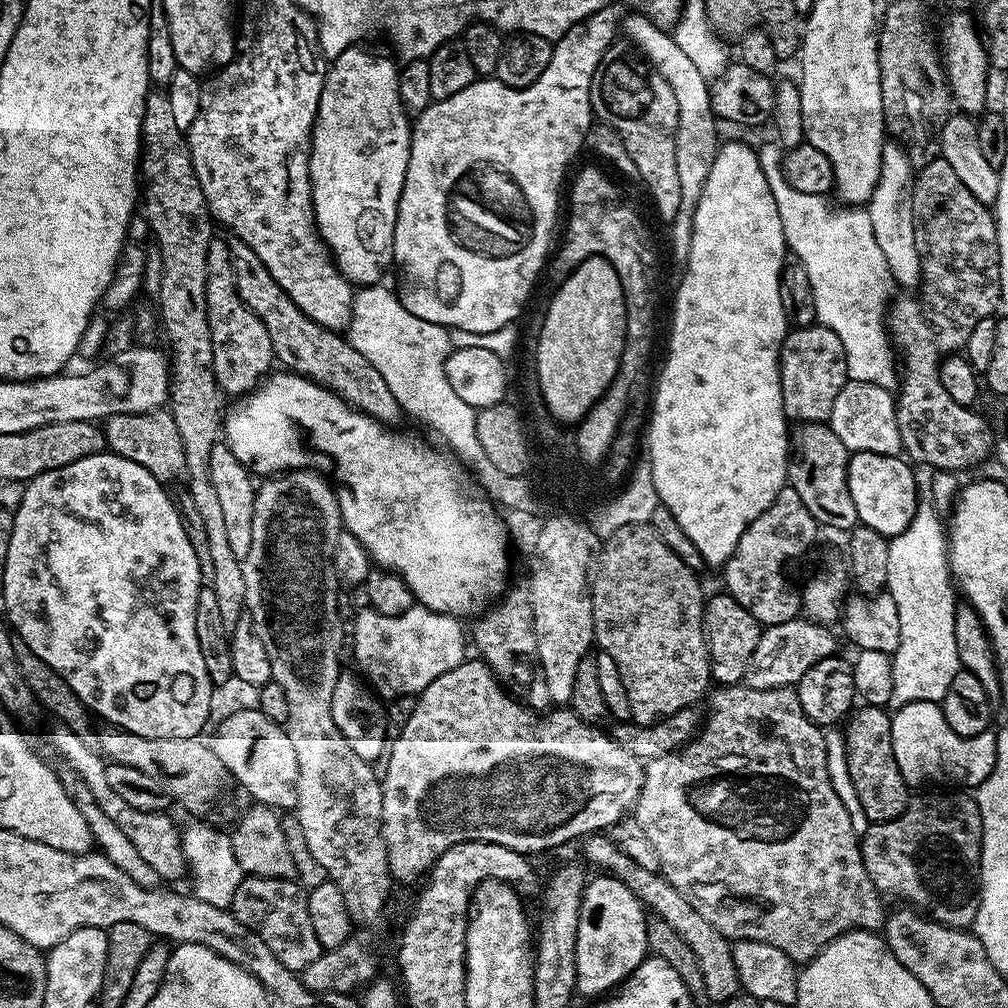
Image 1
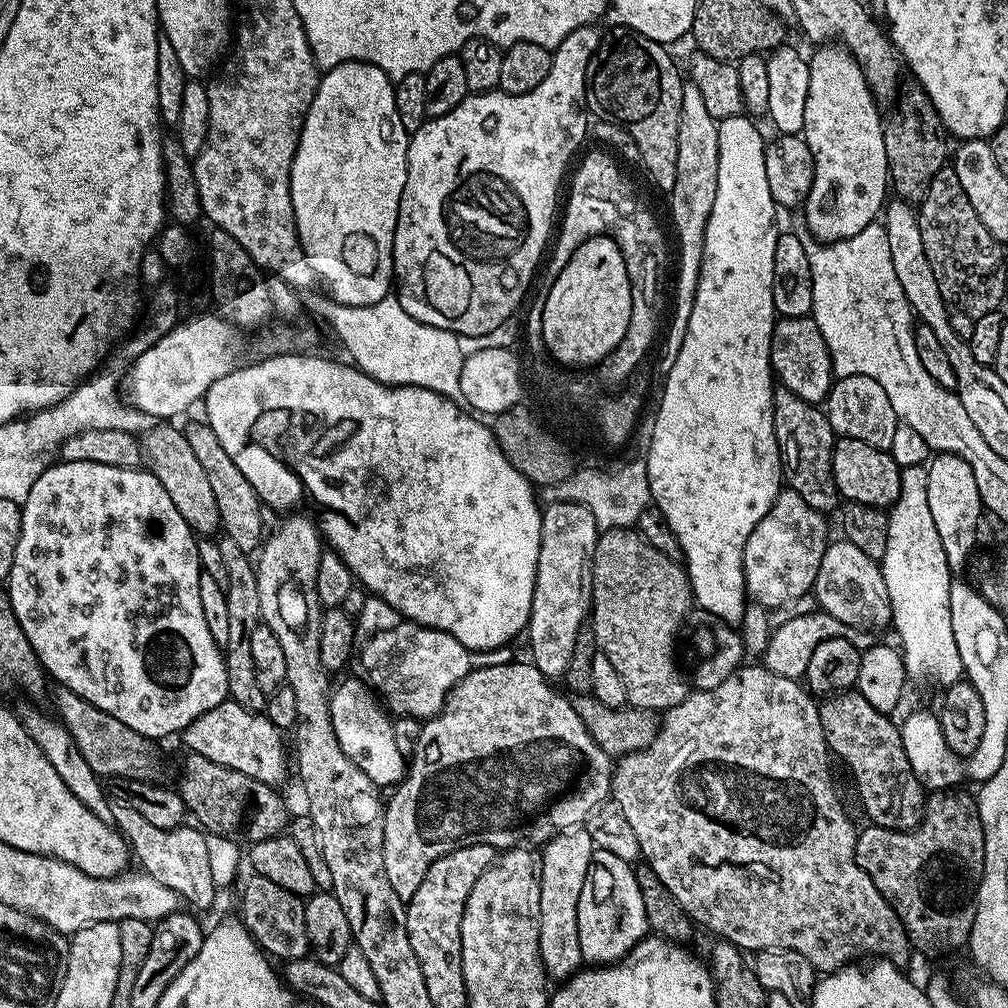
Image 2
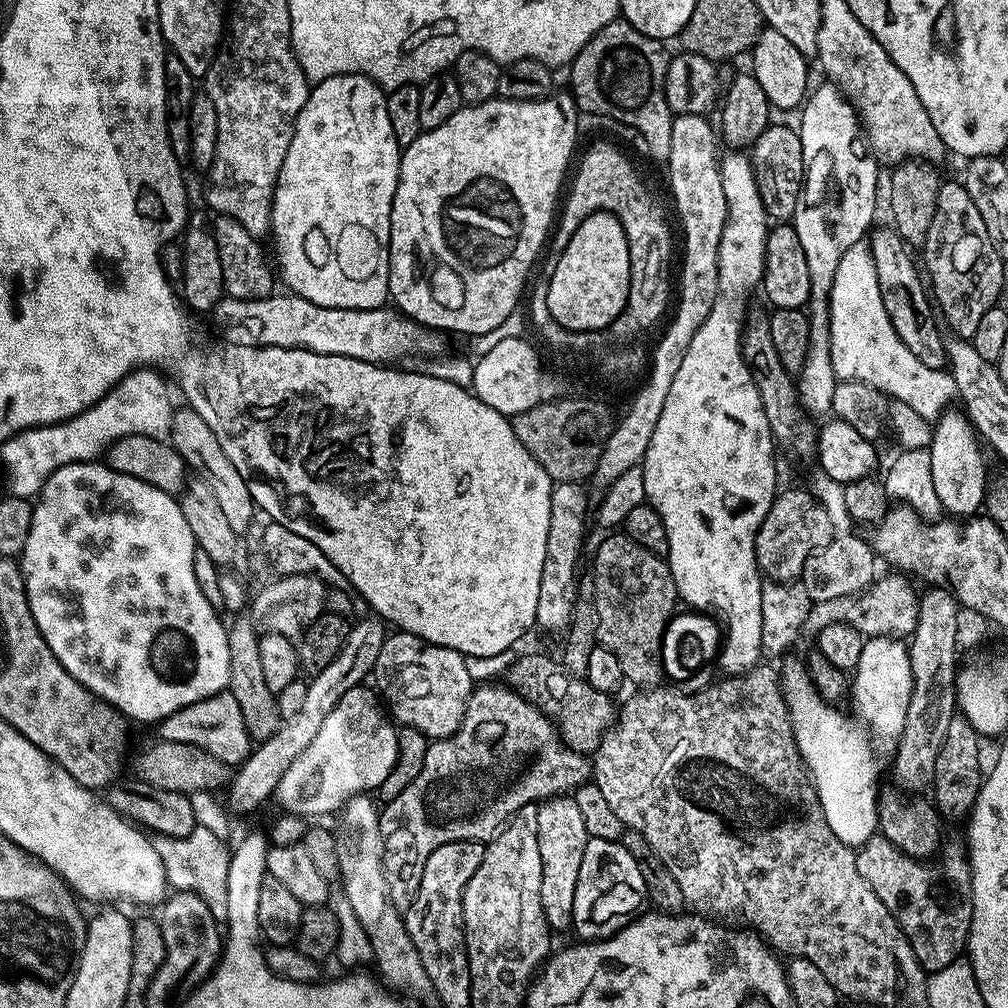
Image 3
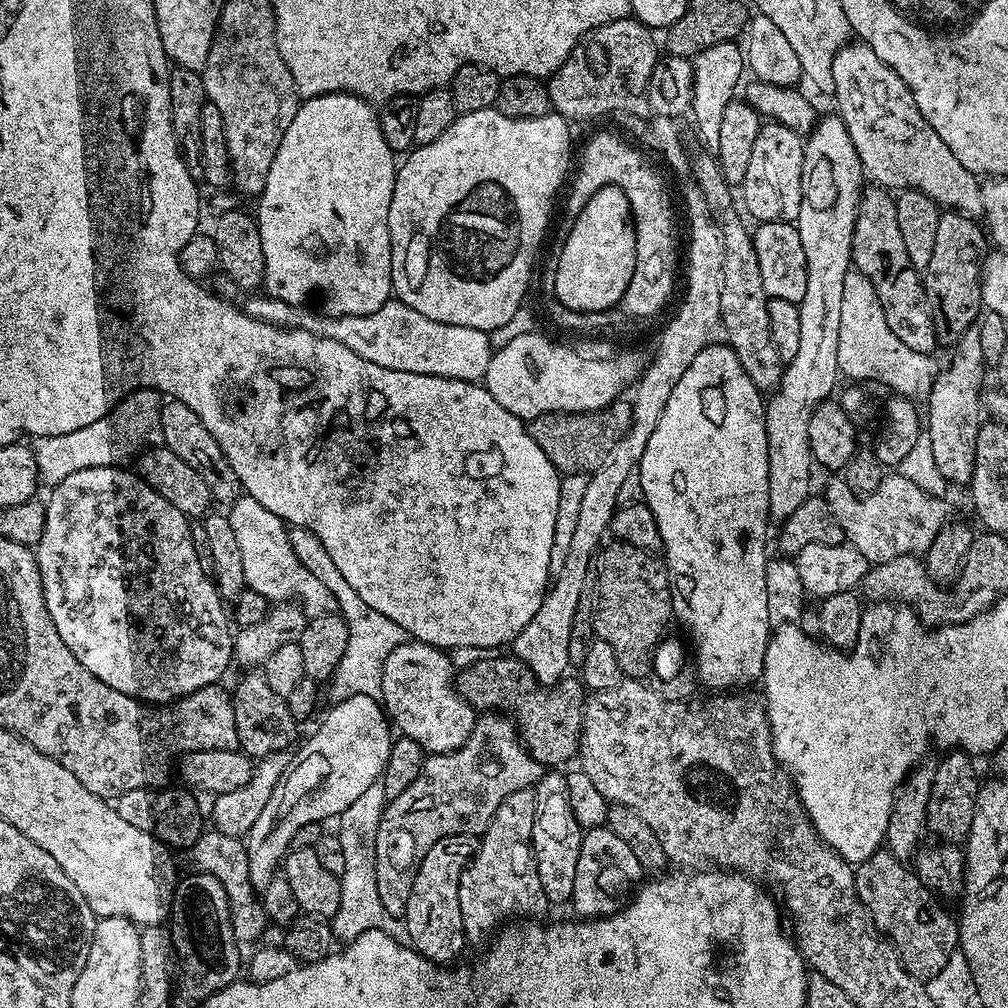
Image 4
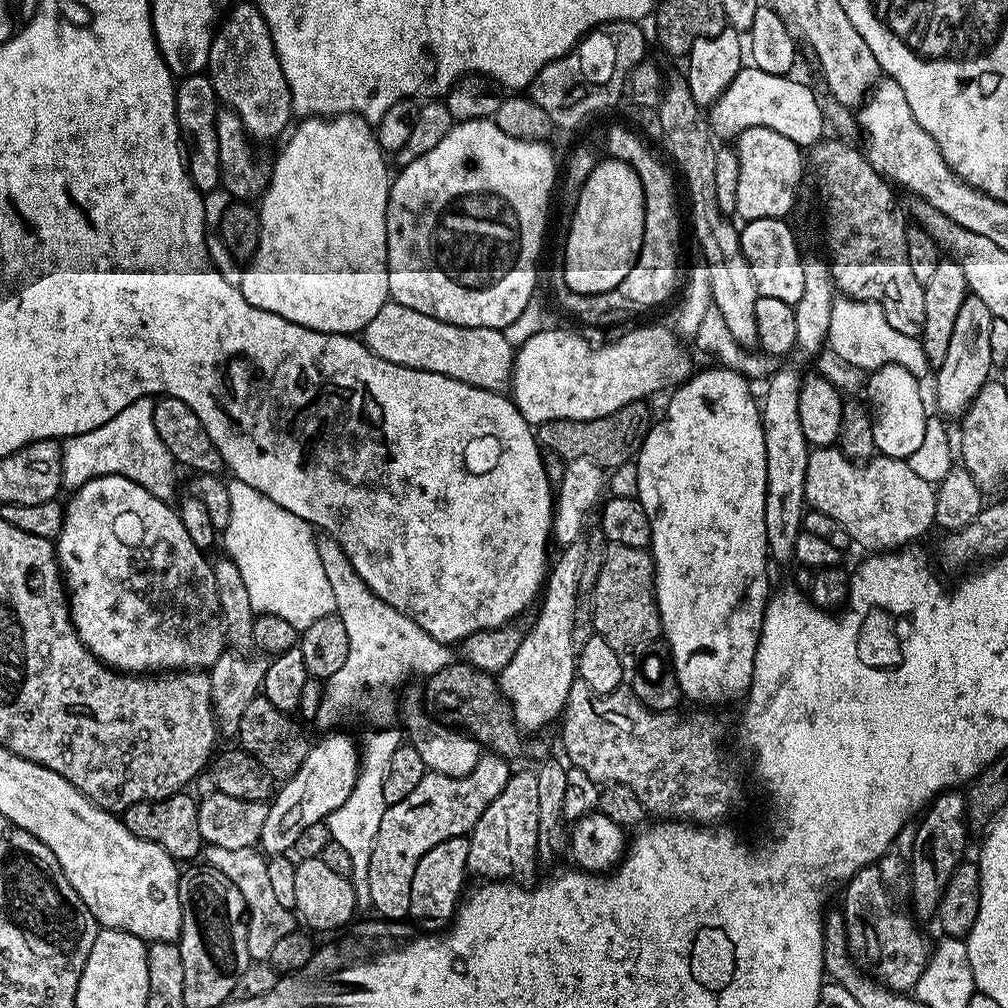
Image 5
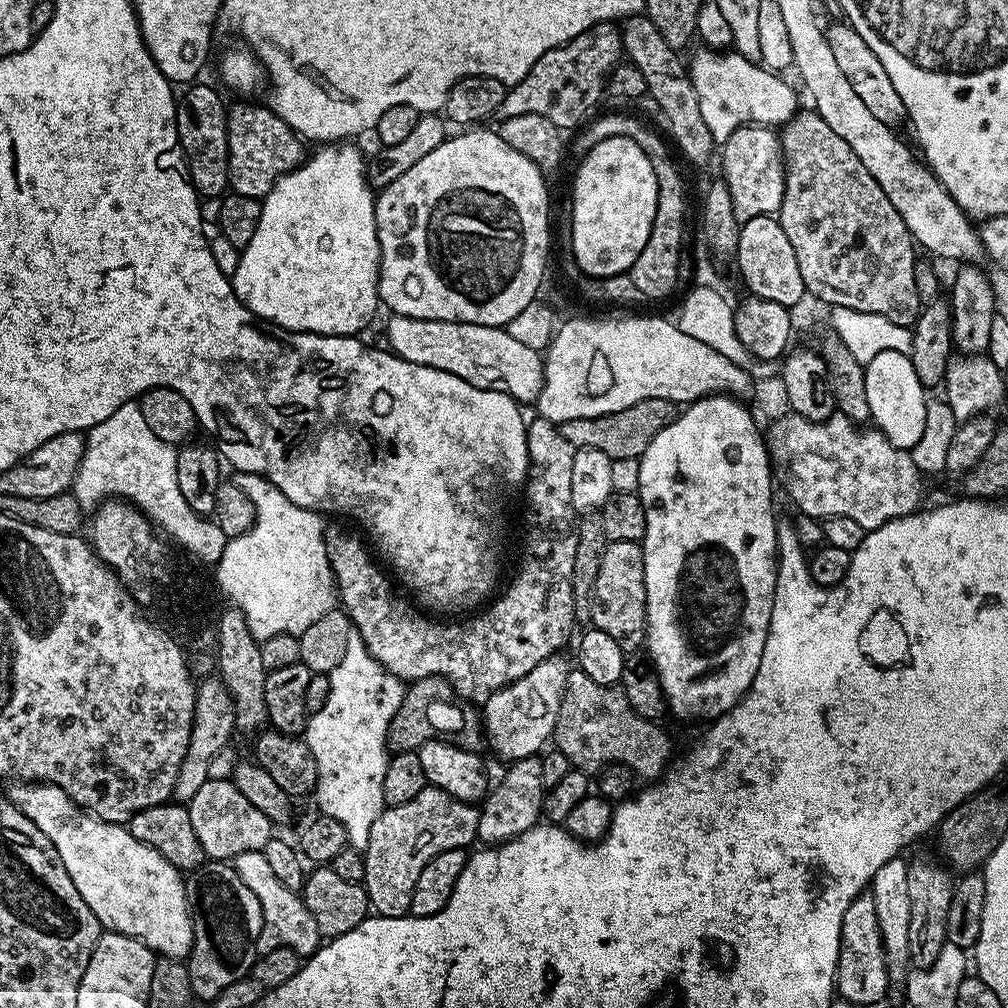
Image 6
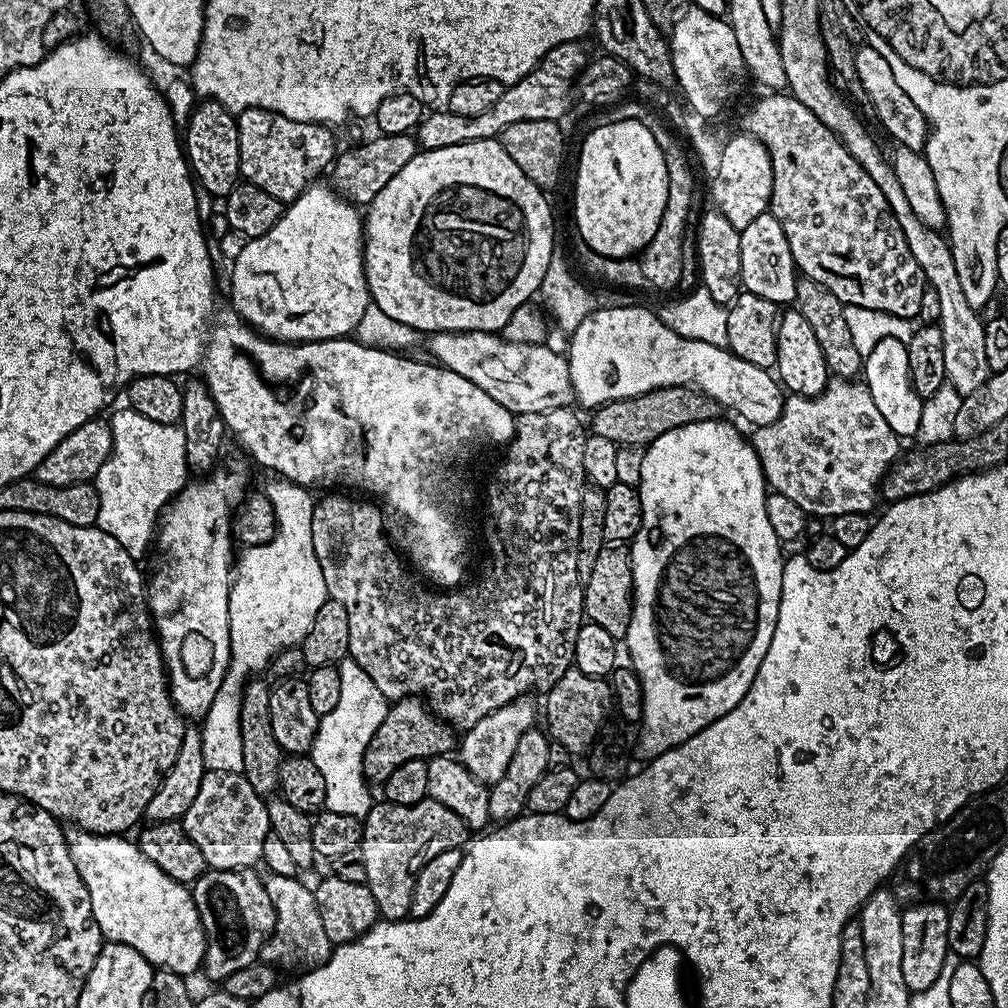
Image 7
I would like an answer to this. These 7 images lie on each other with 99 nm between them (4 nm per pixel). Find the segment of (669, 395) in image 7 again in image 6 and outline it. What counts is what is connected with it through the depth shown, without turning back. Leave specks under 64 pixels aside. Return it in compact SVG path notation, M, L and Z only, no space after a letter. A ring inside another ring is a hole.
M646 398L642 402L634 402L634 406L626 406L626 410L618 410L614 414L605 416L595 416L595 418L574 418L565 420L559 425L561 434L575 448L593 448L602 450L611 460L621 460L622 458L639 458L643 456L646 446L670 422L674 422L678 415L677 405L671 404L662 398Z

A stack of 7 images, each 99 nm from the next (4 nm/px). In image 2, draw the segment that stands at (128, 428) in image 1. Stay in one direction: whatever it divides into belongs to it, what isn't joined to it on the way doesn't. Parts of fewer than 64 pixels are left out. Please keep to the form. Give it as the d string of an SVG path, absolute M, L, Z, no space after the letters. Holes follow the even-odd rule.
M162 422L153 425L150 431L143 433L140 441L145 459L147 463L148 460L150 462L150 470L162 482L166 494L182 514L183 520L195 533L202 536L213 535L212 532L217 531L220 525L217 499L207 479L206 470L195 457L183 429L174 427L174 424Z

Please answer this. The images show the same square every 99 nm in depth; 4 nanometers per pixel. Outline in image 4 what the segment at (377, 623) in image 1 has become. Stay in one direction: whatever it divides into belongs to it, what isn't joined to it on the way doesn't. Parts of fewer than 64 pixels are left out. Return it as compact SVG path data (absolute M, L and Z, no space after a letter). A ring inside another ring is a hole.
M419 642L399 644L386 658L380 683L379 699L395 731L400 736L409 736L422 746L428 754L456 752L470 738L478 719L477 709L471 708L467 700L456 691L451 655L445 649L435 648Z

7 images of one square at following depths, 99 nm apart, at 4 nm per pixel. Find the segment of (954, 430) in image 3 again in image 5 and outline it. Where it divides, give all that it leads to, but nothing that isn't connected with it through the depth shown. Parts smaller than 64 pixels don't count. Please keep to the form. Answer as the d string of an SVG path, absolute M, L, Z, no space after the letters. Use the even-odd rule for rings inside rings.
M969 294L962 302L962 307L958 310L958 318L954 321L954 334L950 334L950 347L946 349L946 358L942 366L934 372L936 404L945 417L963 417L978 390L989 383L988 371L993 371L994 368L990 358L990 333L995 321L996 317L990 314L988 308L978 306L975 296Z

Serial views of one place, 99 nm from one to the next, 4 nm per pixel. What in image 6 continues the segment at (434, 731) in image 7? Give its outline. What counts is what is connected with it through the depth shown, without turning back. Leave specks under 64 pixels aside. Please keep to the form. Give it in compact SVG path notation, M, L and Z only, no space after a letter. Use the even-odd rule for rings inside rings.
M427 676L421 680L413 680L407 685L402 706L398 706L398 714L390 722L388 731L388 746L393 753L415 752L422 743L420 736L420 720L428 728L433 728L433 733L447 739L449 744L458 746L462 750L480 752L485 747L486 736L482 731L482 716L476 712L471 703L460 702L456 709L452 709L446 701L453 699L454 693L451 684L442 676Z

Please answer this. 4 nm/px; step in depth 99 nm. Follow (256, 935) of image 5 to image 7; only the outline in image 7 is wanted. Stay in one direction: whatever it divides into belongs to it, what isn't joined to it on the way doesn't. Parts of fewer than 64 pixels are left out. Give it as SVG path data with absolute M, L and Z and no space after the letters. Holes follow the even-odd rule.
M268 872L263 877L263 882L266 894L270 894L270 902L274 906L276 925L268 935L268 941L262 946L259 959L277 970L297 968L297 973L300 974L307 972L309 968L328 963L334 945L330 938L326 938L315 891L311 887L307 888L296 876L283 876L273 872Z

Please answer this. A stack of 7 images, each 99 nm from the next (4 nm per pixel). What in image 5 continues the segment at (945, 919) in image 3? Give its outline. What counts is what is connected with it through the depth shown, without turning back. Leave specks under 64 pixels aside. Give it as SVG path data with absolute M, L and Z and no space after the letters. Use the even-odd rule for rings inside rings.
M879 867L858 870L846 881L843 892L844 925L848 931L848 951L853 960L887 988L911 993L930 959L930 944L928 948L927 938L916 929L917 921L892 901L893 893L882 878Z

